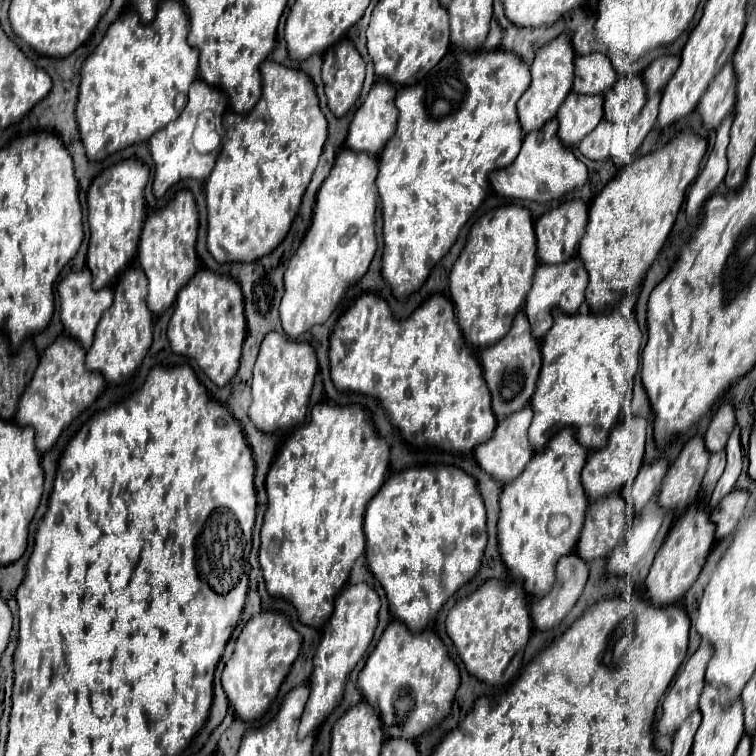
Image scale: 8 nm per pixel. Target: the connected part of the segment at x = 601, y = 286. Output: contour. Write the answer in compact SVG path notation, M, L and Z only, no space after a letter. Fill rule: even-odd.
M684 129L664 147L620 169L594 197L588 211L588 225L578 247L578 257L590 275L586 301L592 311L606 311L618 303L622 293L640 287L676 221L684 195L696 179L704 155L706 141L692 129Z

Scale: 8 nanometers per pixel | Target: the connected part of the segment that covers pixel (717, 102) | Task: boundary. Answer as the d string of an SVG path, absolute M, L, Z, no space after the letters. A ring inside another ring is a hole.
M728 59L720 73L710 81L706 93L698 103L698 111L702 123L708 129L716 129L728 111L732 111L736 103L736 75L732 69L732 61Z

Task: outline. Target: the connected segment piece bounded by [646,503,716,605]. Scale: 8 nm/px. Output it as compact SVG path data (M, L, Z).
M692 503L686 513L672 525L668 531L662 547L658 549L654 563L650 567L650 573L646 577L646 589L648 597L654 605L672 605L680 603L684 593L692 587L692 583L698 579L702 565L716 541L716 527L710 521L708 513L704 507L698 503Z

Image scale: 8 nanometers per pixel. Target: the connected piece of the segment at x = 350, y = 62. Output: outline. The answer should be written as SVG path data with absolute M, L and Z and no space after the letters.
M348 39L332 45L324 57L326 63L322 67L322 79L326 83L328 107L336 117L342 117L360 95L366 63Z

